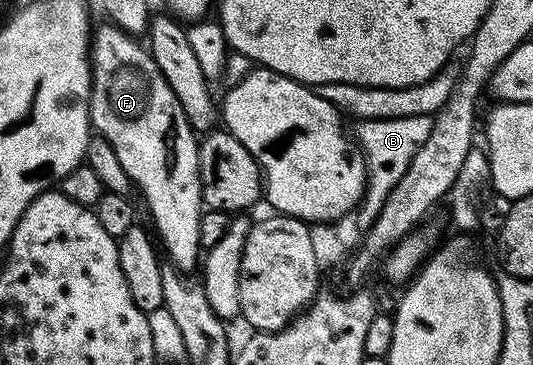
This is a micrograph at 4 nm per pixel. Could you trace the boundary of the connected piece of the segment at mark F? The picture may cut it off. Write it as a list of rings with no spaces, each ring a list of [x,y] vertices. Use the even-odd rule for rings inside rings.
[[[104,23],[101,29],[99,26],[93,32],[90,50],[92,97],[88,101],[88,114],[92,120],[93,130],[104,137],[106,143],[110,143],[110,147],[114,147],[114,155],[118,155],[118,163],[122,163],[123,176],[129,177],[140,188],[140,193],[148,204],[148,213],[152,216],[151,228],[166,257],[168,252],[167,260],[181,271],[192,271],[188,269],[194,268],[195,265],[197,268],[202,257],[199,221],[204,196],[198,167],[198,137],[178,103],[178,95],[170,91],[170,83],[166,83],[162,71],[158,71],[158,63],[154,63],[147,48],[136,41],[139,40],[133,34],[122,31],[111,23]]]

